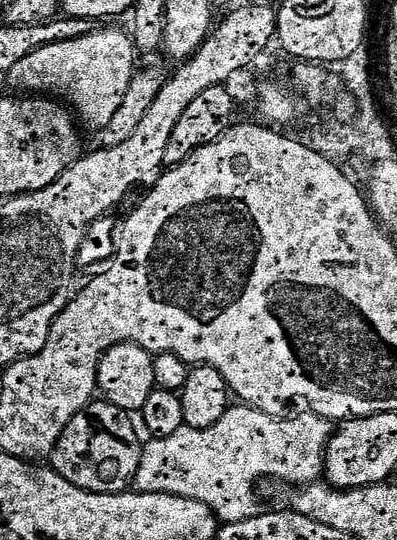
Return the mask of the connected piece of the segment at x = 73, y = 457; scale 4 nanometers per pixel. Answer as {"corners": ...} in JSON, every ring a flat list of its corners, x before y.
{"corners":[[92,402,77,413,63,431,59,445,49,458,50,467,62,474,70,484,76,484,78,488,84,488,87,492,126,492,132,487,143,457,145,440,144,437,139,437,139,432,141,433,140,425,132,413,106,402]]}

